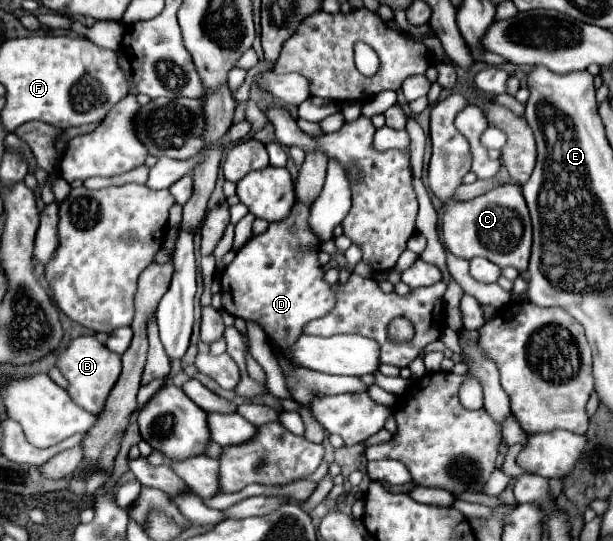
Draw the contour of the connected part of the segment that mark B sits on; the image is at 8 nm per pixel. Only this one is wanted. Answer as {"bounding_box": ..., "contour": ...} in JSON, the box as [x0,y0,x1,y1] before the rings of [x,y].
{"bounding_box":[58,334,120,414],"contour":[[[88,334],[88,336],[80,336],[76,340],[70,342],[70,346],[60,354],[58,358],[58,368],[60,372],[68,378],[70,386],[68,392],[74,398],[74,402],[78,406],[82,406],[84,410],[98,414],[108,398],[108,392],[112,390],[114,382],[118,380],[120,374],[120,356],[110,352],[98,338],[96,334]]]}

